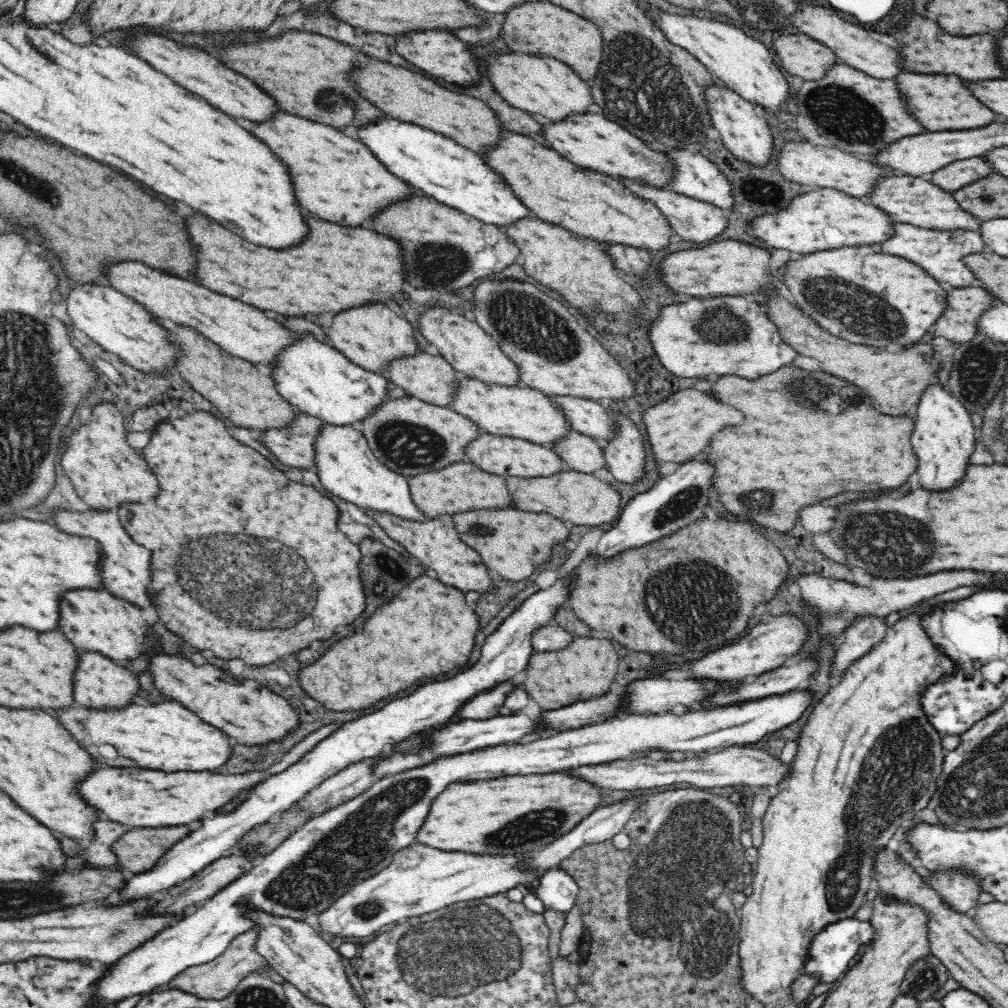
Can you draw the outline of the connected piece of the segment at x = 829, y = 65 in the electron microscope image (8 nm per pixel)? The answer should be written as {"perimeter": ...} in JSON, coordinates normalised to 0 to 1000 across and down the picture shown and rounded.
{"perimeter":[[[793,31],[770,35],[768,48],[784,75],[815,80],[831,63],[837,63],[817,44]]]}

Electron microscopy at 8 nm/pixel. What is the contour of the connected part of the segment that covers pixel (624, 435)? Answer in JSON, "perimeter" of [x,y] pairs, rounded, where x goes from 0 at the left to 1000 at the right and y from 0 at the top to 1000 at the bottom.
{"perimeter":[[[605,407],[609,410],[610,421],[614,423],[612,427],[612,434],[598,439],[599,453],[603,457],[602,466],[609,471],[609,474],[614,479],[619,479],[619,481],[631,481],[634,477],[637,477],[642,470],[642,455],[643,450],[641,450],[641,442],[637,438],[637,432],[633,425],[627,420],[627,417],[620,415],[617,411]]]}

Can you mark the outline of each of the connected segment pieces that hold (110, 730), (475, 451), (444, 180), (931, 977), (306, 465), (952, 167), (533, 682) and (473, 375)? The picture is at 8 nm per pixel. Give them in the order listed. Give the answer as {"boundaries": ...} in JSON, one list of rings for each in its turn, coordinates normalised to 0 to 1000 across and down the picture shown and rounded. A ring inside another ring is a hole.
{"boundaries":[[[[167,694],[155,700],[137,700],[133,697],[121,704],[86,703],[75,698],[68,703],[54,705],[53,709],[97,756],[107,756],[107,760],[115,762],[139,760],[163,766],[198,766],[218,762],[230,748],[226,730],[220,724],[200,716],[190,704]],[[103,740],[109,740],[109,746]]],[[[486,430],[478,431],[463,442],[462,451],[468,460],[475,463],[480,468],[500,474],[536,474],[552,472],[556,468],[564,466],[563,461],[552,448],[540,441],[534,441],[526,438],[501,433],[492,433]]],[[[388,116],[355,128],[355,135],[389,173],[446,206],[498,227],[524,215],[532,216],[478,154],[450,138]]],[[[923,946],[901,962],[899,970],[893,977],[893,985],[907,987],[915,995],[927,986],[928,982],[935,980],[940,972],[940,965],[938,958],[929,948]]],[[[295,407],[294,410],[295,416],[287,426],[262,429],[262,438],[280,460],[298,466],[313,465],[313,438],[321,419]]],[[[964,156],[946,160],[937,167],[928,169],[920,178],[939,189],[947,189],[978,177],[988,171],[985,163],[976,156]]],[[[570,632],[565,641],[550,647],[530,648],[518,679],[538,704],[560,702],[577,694],[589,694],[605,687],[613,669],[614,649],[602,634]]],[[[438,302],[421,310],[417,315],[417,329],[435,345],[440,354],[452,367],[460,373],[484,381],[496,383],[518,383],[514,362],[497,346],[495,339],[484,331],[467,313],[457,313],[446,310]]]]}

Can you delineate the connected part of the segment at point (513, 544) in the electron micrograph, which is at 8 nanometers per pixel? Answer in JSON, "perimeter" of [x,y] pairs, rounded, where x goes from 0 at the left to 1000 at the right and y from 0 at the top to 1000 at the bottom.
{"perimeter":[[[470,505],[459,509],[447,512],[456,534],[476,550],[486,566],[509,577],[528,571],[534,562],[546,556],[550,542],[565,530],[564,521],[562,524],[556,515],[544,510],[498,505]]]}

